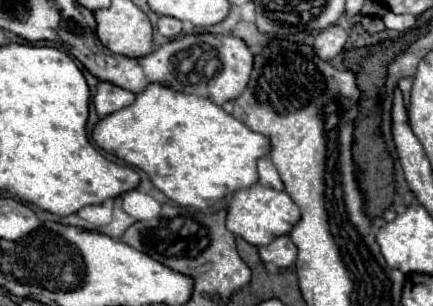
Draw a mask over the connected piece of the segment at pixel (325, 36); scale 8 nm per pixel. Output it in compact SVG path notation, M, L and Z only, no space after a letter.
M329 26L329 28L319 32L313 48L315 48L315 54L319 58L331 60L331 58L335 58L337 54L343 52L345 42L347 42L347 32L341 26Z

